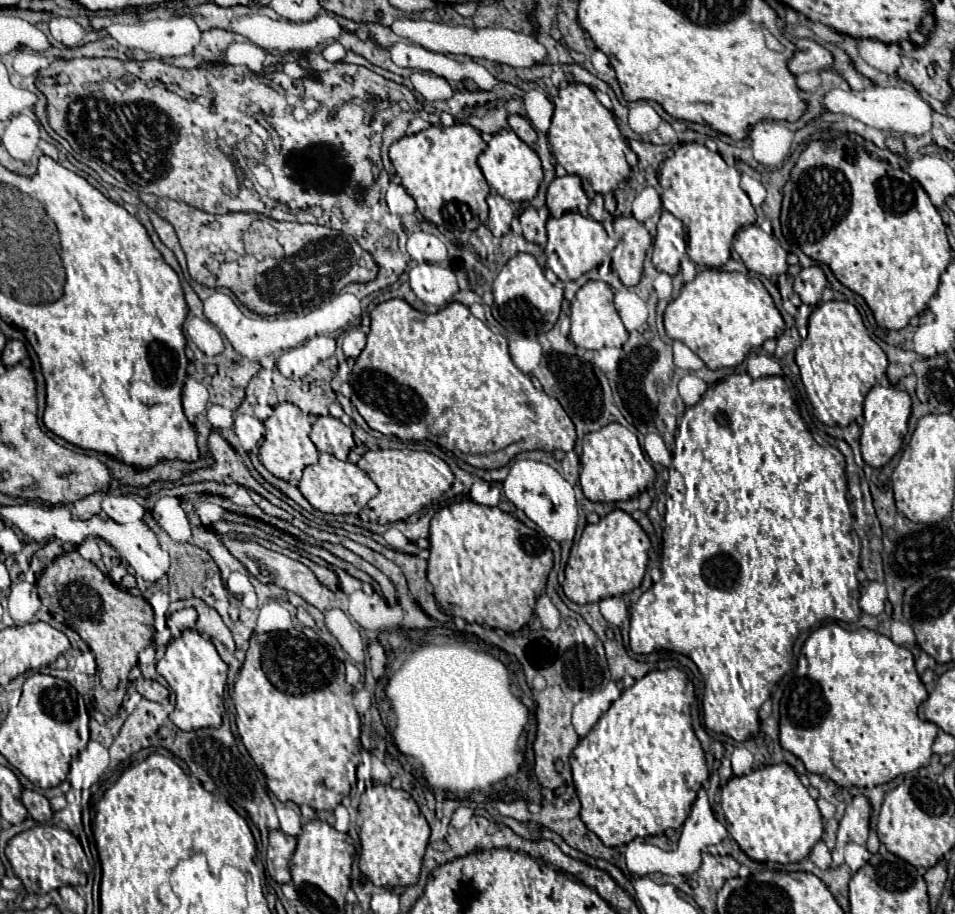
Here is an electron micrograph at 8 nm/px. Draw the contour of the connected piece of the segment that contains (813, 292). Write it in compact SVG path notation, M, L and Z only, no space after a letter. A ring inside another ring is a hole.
M814 264L810 268L800 270L800 274L794 280L794 290L798 292L798 296L804 304L815 306L818 304L826 284L828 284L828 280L826 280L824 272Z

